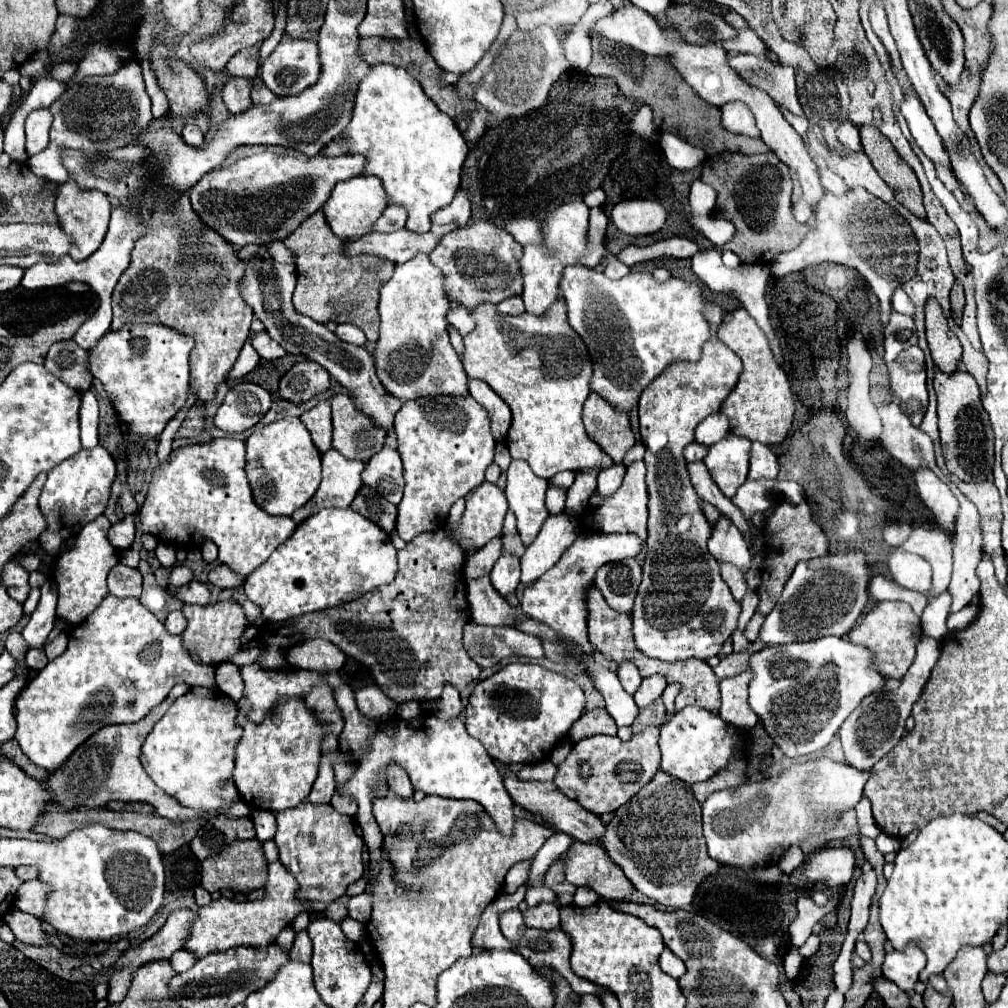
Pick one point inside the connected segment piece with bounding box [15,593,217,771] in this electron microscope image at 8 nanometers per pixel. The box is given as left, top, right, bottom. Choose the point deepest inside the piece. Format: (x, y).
(120, 662)

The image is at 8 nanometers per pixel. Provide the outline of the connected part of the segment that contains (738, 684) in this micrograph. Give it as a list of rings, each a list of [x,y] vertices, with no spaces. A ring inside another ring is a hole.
[[[743,671],[735,677],[721,679],[719,717],[739,729],[755,727],[755,713],[749,709],[749,703],[747,703],[747,681],[749,679],[751,679],[749,671]]]

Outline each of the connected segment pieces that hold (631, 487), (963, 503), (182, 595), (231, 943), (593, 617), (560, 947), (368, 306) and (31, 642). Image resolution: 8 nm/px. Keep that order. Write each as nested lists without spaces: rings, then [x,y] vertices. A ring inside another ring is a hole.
[[[636,443],[627,452],[623,462],[625,466],[629,467],[627,467],[623,485],[611,497],[607,497],[601,507],[597,507],[595,511],[579,519],[580,526],[587,527],[587,534],[595,532],[637,533],[643,541],[647,539],[647,515],[649,515],[647,501],[649,501],[649,493],[647,493],[647,485],[645,485],[645,463],[643,461],[645,451],[646,449],[642,443]]]
[[[949,483],[949,487],[953,489],[955,497],[959,499],[959,513],[957,513],[957,519],[955,519],[955,539],[953,539],[953,579],[951,579],[951,585],[949,585],[949,593],[953,597],[953,603],[951,603],[951,613],[957,613],[961,611],[965,605],[971,603],[971,597],[979,591],[979,579],[975,575],[975,567],[979,565],[981,561],[981,547],[983,547],[983,539],[981,539],[981,527],[979,527],[979,513],[975,509],[975,505],[959,493],[959,489]]]
[[[191,581],[189,585],[177,589],[173,593],[173,597],[181,599],[183,603],[195,603],[195,605],[209,605],[209,599],[211,599],[211,593],[207,589],[207,585],[199,583],[199,581]]]
[[[271,863],[267,867],[267,883],[265,895],[257,901],[237,901],[237,899],[213,899],[211,903],[199,907],[195,911],[195,921],[187,941],[183,945],[185,951],[193,953],[197,959],[203,959],[211,953],[225,953],[235,947],[253,947],[253,949],[267,949],[277,935],[291,927],[293,919],[303,911],[303,905],[297,897],[299,883],[295,877],[279,863]]]
[[[591,585],[587,589],[587,629],[589,629],[589,641],[595,645],[597,651],[601,651],[607,659],[615,661],[615,663],[621,663],[623,659],[629,659],[633,661],[639,671],[643,673],[643,677],[649,677],[653,673],[663,673],[667,677],[667,681],[671,683],[671,663],[665,663],[665,661],[659,661],[659,659],[649,659],[645,657],[633,643],[633,633],[631,633],[631,617],[629,615],[621,615],[617,611],[613,611],[603,595],[599,593],[599,589],[595,585]]]
[[[519,907],[505,911],[505,913],[501,915],[499,923],[501,923],[501,933],[503,933],[503,935],[505,935],[511,943],[515,943],[515,945],[517,945],[517,949],[515,949],[515,951],[517,951],[521,957],[525,957],[525,959],[527,959],[527,963],[529,963],[533,969],[549,967],[549,969],[557,971],[559,975],[563,975],[563,977],[571,983],[573,991],[577,991],[577,993],[593,993],[593,995],[597,995],[599,987],[597,987],[595,983],[589,983],[589,981],[585,981],[585,979],[577,977],[577,975],[569,969],[571,941],[569,941],[569,937],[567,937],[561,929],[557,929],[557,931],[537,931],[537,929],[527,927],[527,925],[525,925],[525,919],[523,919],[523,913],[521,913],[521,909],[519,909]]]
[[[323,211],[311,215],[311,219],[307,219],[283,243],[293,253],[297,265],[297,287],[293,293],[295,309],[319,323],[353,323],[367,335],[369,343],[375,343],[379,337],[379,289],[391,279],[395,263],[369,253],[355,257],[347,255],[347,241],[331,233]]]
[[[47,581],[41,587],[41,601],[37,609],[29,617],[27,627],[21,631],[29,649],[43,649],[43,645],[47,643],[47,635],[51,633],[57,621],[55,605],[57,605],[57,587],[53,581]]]

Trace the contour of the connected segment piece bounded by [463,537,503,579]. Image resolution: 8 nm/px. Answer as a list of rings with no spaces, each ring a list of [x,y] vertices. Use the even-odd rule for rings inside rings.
[[[493,537],[487,545],[483,545],[483,549],[477,549],[477,553],[465,561],[463,567],[465,579],[475,579],[489,573],[501,555],[501,547],[503,547],[501,537]]]

